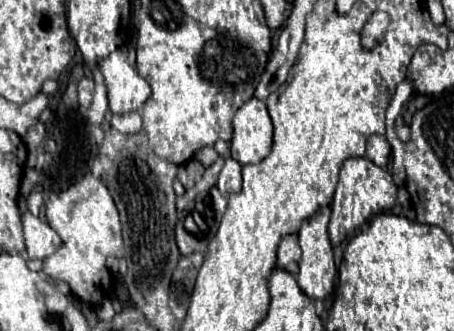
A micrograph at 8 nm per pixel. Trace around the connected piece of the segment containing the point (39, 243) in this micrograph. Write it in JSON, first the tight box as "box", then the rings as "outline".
{"box":[23,212,61,260],"outline":[[[31,212],[23,214],[23,240],[25,240],[27,256],[37,260],[45,260],[61,244],[57,232],[47,222],[33,216]]]}

